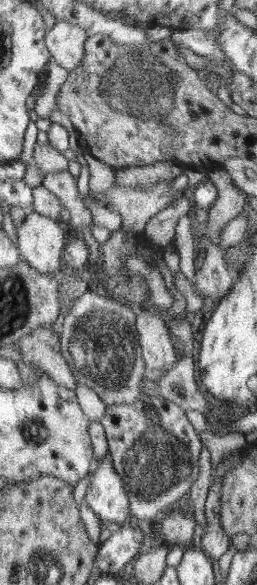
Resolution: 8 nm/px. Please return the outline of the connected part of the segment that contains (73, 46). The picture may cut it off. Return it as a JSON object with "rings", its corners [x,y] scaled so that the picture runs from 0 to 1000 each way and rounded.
{"rings":[[[222,34],[175,58],[175,77],[241,116],[284,121],[315,108],[339,65],[342,58],[315,44]]]}

